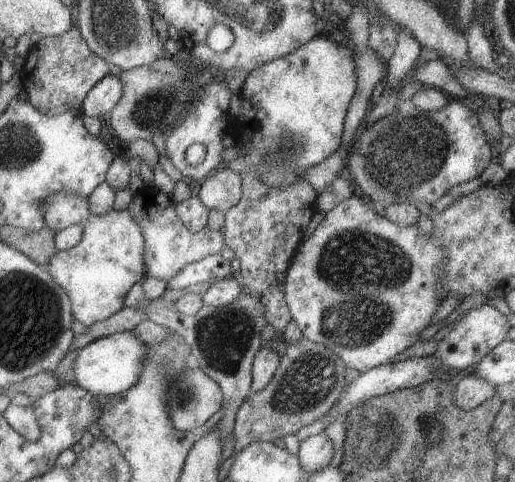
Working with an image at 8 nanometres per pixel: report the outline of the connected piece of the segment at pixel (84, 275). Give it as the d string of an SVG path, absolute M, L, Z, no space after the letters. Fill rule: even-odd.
M64 192L45 199L39 209L45 226L54 233L71 225L81 227L81 240L70 249L53 253L46 264L52 281L68 296L73 318L88 327L120 311L130 288L145 276L143 237L127 210L92 215L86 199Z

